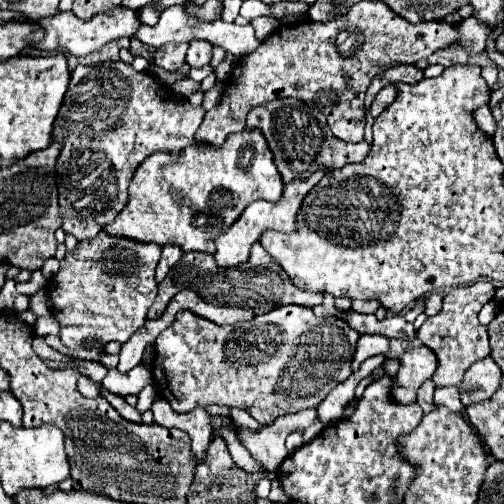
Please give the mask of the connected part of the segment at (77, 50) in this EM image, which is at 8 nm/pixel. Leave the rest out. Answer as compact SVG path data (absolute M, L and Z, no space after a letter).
M123 8L121 12L113 12L113 16L95 16L89 22L83 22L79 18L73 16L73 12L59 12L57 16L51 18L43 18L43 20L35 20L35 24L39 24L41 28L45 28L45 36L41 42L33 44L37 50L47 50L47 52L69 52L73 56L87 56L91 52L101 50L107 42L117 40L121 36L131 36L141 24L137 20L137 10L131 8Z

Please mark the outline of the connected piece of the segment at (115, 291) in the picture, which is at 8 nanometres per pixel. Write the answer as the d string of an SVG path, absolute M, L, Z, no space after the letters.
M99 232L91 240L77 244L75 252L65 254L59 274L49 284L53 316L59 320L59 338L69 348L81 348L87 336L97 336L105 346L111 340L127 342L145 324L149 306L157 296L155 266L161 248L157 244L133 244Z

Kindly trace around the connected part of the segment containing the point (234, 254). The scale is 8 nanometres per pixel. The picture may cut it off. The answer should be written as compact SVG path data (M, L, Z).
M315 172L309 180L305 182L293 182L289 184L289 188L285 188L281 202L277 204L269 204L265 200L257 200L253 204L249 204L249 208L245 208L245 212L241 214L241 218L237 220L237 224L233 224L233 228L229 228L223 236L217 238L217 252L215 252L215 260L221 266L239 266L245 264L249 260L251 254L251 246L255 242L259 242L259 236L265 230L279 230L279 232L295 232L297 230L297 212L301 208L303 198L311 192L311 188L325 176L325 172Z

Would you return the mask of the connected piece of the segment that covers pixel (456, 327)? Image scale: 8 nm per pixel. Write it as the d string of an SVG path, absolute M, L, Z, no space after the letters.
M477 282L471 286L451 288L443 298L443 308L437 316L427 318L427 322L417 330L417 338L435 352L439 364L431 380L435 384L461 384L463 374L471 364L489 356L489 336L485 326L479 324L477 314L485 302L493 300L495 286L489 282Z

